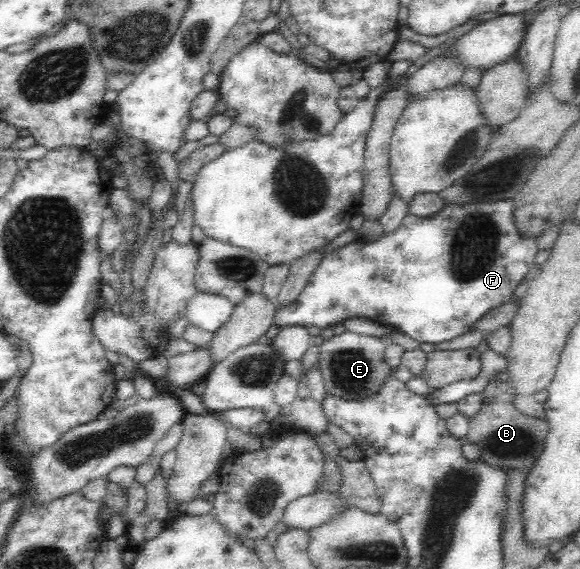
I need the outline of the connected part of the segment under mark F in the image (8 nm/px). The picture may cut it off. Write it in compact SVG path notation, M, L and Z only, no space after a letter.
M507 199L503 202L481 202L481 204L465 204L465 206L455 206L454 204L445 204L443 212L431 216L431 218L423 218L408 213L403 220L403 225L399 226L395 232L384 234L381 240L377 242L363 242L359 239L351 240L349 244L341 246L329 253L324 253L323 258L317 263L315 270L310 274L309 280L306 282L303 292L299 294L295 302L291 302L291 306L287 308L277 308L275 312L275 320L273 322L278 326L302 325L308 329L318 332L319 330L333 326L335 323L343 322L351 317L365 317L373 320L373 322L383 324L391 329L399 330L403 334L407 334L409 338L418 340L420 343L429 342L431 344L439 344L445 340L451 340L461 334L469 332L489 310L501 306L502 304L513 299L513 292L521 284L521 281L527 272L531 270L533 262L535 262L535 254L539 252L535 237L527 237L518 233L515 228L512 217L512 200Z

